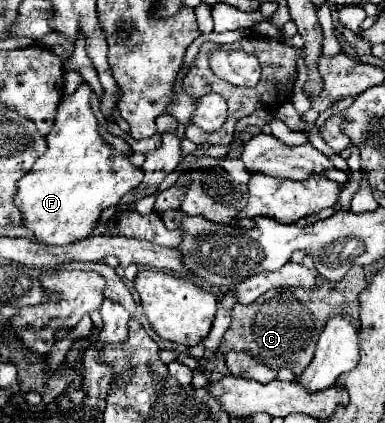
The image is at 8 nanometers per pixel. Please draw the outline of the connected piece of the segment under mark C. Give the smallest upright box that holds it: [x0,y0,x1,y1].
[218,266,368,374]

